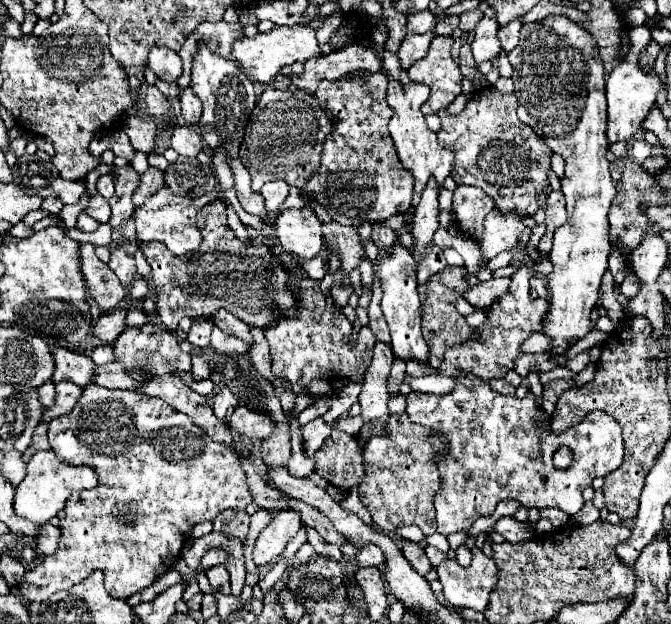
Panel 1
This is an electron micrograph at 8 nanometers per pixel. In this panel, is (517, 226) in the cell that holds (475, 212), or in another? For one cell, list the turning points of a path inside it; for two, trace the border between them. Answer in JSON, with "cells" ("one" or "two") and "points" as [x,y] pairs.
{"cells":"two","points":[[476,241],[481,240],[481,235],[484,233],[484,220],[486,219],[486,216],[494,209]]}

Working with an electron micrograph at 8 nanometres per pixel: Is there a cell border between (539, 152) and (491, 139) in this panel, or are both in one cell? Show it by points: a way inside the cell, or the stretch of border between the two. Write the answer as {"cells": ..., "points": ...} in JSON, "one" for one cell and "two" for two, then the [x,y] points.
{"cells":"one","points":[[535,146]]}

